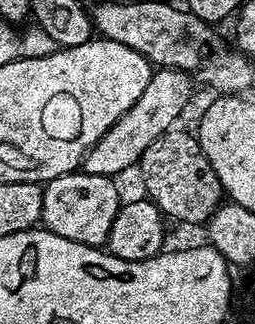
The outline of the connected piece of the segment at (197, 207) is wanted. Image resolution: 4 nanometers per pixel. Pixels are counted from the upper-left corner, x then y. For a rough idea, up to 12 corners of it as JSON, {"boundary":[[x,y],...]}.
{"boundary":[[169,130],[139,163],[166,219],[208,223],[221,182],[201,144]]}

